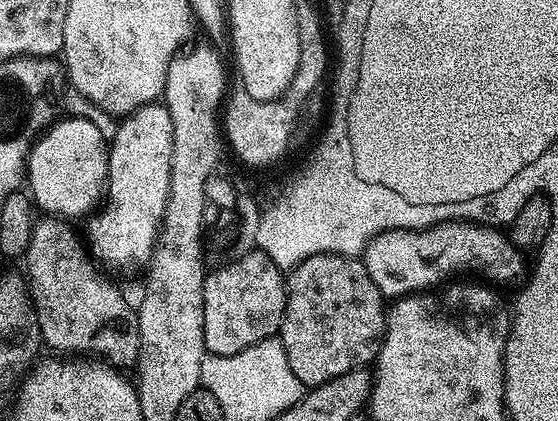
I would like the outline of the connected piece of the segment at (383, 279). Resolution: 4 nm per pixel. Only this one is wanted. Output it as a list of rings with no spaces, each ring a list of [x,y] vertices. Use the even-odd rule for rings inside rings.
[[[445,220],[430,228],[387,230],[373,237],[365,247],[365,269],[367,274],[371,274],[371,282],[379,286],[382,296],[386,298],[433,290],[454,278],[464,277],[461,276],[464,272],[474,272],[477,275],[474,277],[494,285],[509,284],[524,274],[526,253],[503,232],[500,227],[473,223],[471,220]]]

